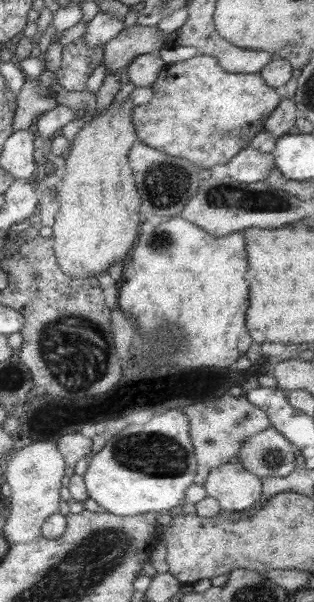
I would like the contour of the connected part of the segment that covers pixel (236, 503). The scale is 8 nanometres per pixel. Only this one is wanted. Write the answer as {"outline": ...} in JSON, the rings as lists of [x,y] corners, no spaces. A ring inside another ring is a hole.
{"outline":[[[243,462],[216,467],[207,478],[206,493],[231,512],[241,512],[263,498],[263,480],[249,471]]]}

